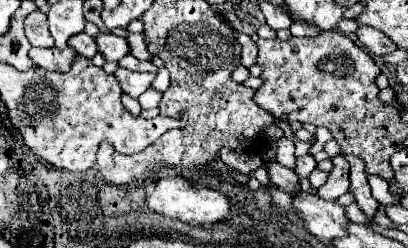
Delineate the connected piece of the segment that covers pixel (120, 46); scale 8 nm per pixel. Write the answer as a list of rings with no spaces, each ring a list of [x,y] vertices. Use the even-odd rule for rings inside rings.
[[[102,32],[94,40],[96,40],[96,46],[98,46],[98,52],[104,56],[106,62],[118,62],[120,58],[124,58],[124,56],[130,54],[126,38]]]

